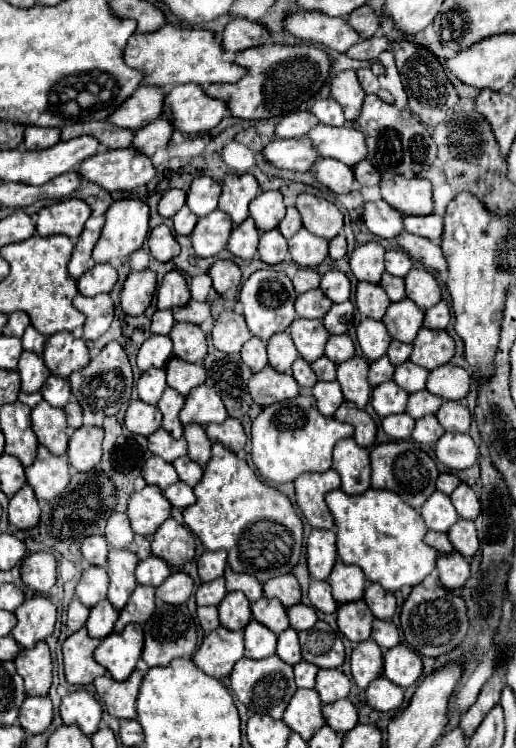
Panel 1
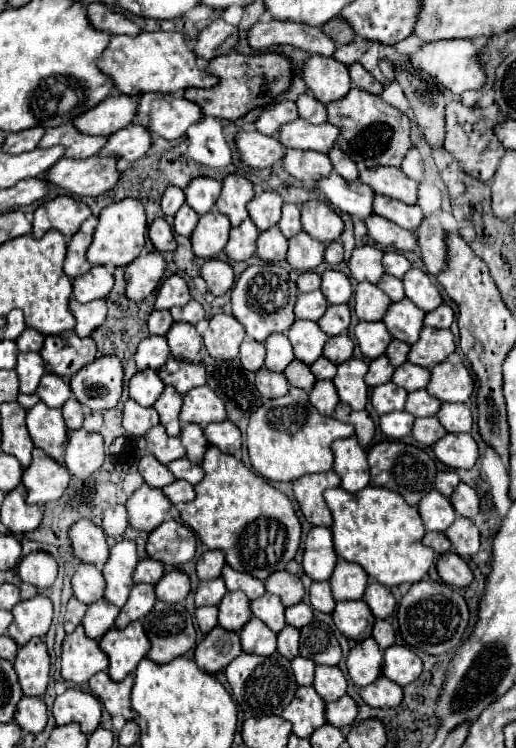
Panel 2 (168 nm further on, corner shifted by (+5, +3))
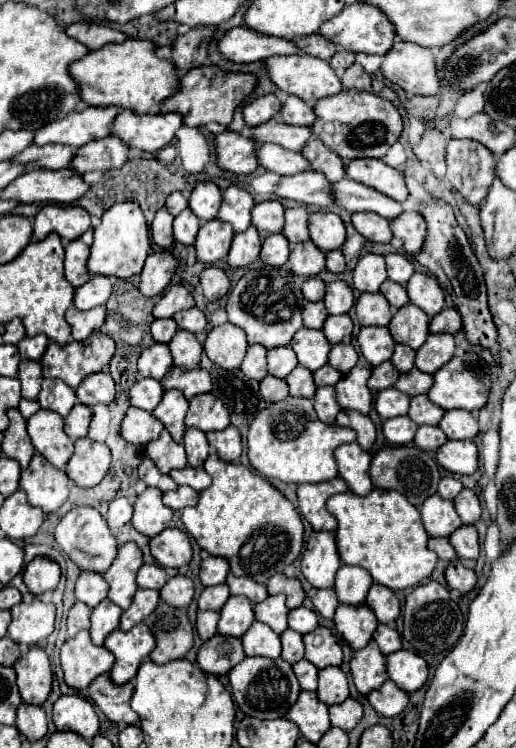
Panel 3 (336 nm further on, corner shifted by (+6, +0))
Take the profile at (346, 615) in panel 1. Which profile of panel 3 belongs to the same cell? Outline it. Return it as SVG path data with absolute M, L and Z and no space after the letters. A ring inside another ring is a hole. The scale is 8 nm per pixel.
M340 604L334 616L334 624L338 634L352 646L352 650L360 650L370 642L378 626L378 618L366 604Z

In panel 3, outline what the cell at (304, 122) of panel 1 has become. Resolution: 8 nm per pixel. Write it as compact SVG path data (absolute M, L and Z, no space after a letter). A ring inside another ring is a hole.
M266 94L260 96L256 100L252 100L250 104L244 106L242 114L244 114L244 122L248 126L258 126L260 122L266 122L268 118L278 116L282 106L282 96L280 94Z

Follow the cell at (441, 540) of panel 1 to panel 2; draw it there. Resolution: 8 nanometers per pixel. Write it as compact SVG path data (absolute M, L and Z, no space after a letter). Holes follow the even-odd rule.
M427 531L421 543L425 543L427 547L431 547L435 553L447 553L447 551L451 551L449 539L445 537L445 533L439 533L439 531Z

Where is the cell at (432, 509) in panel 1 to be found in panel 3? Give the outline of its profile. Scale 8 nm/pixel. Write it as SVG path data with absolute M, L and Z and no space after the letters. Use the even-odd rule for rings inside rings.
M438 494L424 500L424 504L420 506L420 512L422 512L424 528L430 536L450 536L456 528L462 526L460 516L456 514L454 502L444 500Z

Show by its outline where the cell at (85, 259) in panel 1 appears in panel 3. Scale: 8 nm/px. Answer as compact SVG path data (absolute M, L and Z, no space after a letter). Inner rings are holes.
M72 240L64 248L66 248L66 262L64 262L66 280L74 288L80 288L82 284L86 284L92 278L92 274L86 268L86 260L90 256L90 246L86 246L82 240Z

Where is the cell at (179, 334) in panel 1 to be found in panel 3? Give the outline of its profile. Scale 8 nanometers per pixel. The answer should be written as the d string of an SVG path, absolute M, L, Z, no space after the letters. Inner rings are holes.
M178 330L176 338L172 338L172 342L168 346L172 350L174 366L178 366L182 370L198 368L200 356L202 356L202 346L200 346L200 342L196 340L196 336L192 332Z

